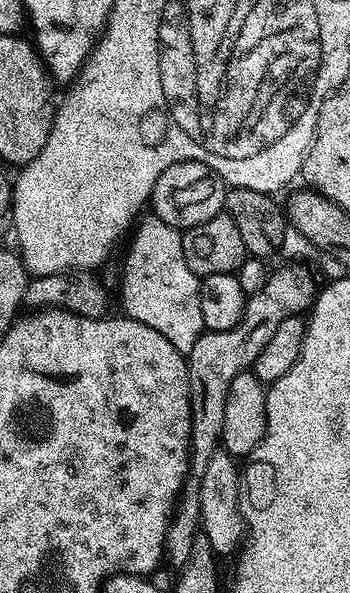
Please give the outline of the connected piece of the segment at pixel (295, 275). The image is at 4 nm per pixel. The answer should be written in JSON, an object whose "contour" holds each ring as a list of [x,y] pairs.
{"contour":[[[285,265],[282,269],[274,268],[270,272],[267,283],[263,283],[263,291],[255,291],[255,295],[247,298],[245,310],[237,326],[218,333],[202,332],[201,337],[191,347],[187,355],[189,398],[193,420],[193,430],[189,440],[191,450],[189,475],[185,479],[184,489],[181,490],[173,520],[169,522],[165,540],[165,557],[168,564],[170,561],[173,567],[187,563],[187,555],[191,555],[191,543],[195,543],[195,539],[199,536],[201,528],[199,483],[203,479],[207,459],[219,445],[219,438],[223,431],[223,403],[227,403],[227,387],[231,387],[231,379],[235,379],[235,375],[252,370],[255,359],[259,359],[259,351],[267,347],[279,323],[283,323],[283,319],[304,314],[317,300],[318,292],[319,284],[317,285],[312,271],[307,266]]]}

